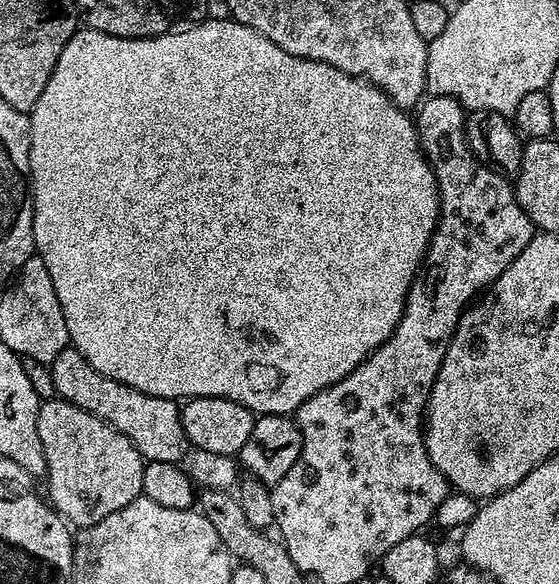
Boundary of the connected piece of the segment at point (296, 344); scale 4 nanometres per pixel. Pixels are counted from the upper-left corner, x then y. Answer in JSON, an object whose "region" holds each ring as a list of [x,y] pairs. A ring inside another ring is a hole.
{"region":[[[202,19],[196,24],[182,27],[175,32],[162,36],[144,36],[144,38],[119,38],[111,34],[103,34],[94,28],[78,27],[73,36],[63,46],[63,54],[59,54],[59,62],[55,62],[55,70],[51,70],[51,78],[47,78],[47,86],[43,86],[43,94],[39,94],[39,102],[35,102],[33,111],[28,113],[31,126],[29,139],[29,191],[33,197],[33,246],[35,254],[43,258],[43,266],[47,266],[47,274],[51,274],[51,286],[55,286],[55,298],[59,298],[59,307],[63,309],[63,322],[67,322],[69,343],[101,376],[111,378],[115,382],[123,382],[135,390],[143,390],[143,394],[155,394],[159,398],[180,401],[182,398],[194,396],[214,396],[215,398],[231,398],[231,402],[239,402],[239,406],[247,406],[255,414],[262,416],[287,416],[296,413],[297,407],[307,398],[319,394],[319,390],[330,388],[335,382],[347,378],[351,370],[359,367],[395,330],[399,318],[405,309],[405,299],[409,287],[417,277],[417,269],[425,258],[425,252],[437,229],[437,217],[441,214],[441,198],[437,194],[437,179],[433,167],[425,159],[425,152],[417,137],[417,125],[414,117],[406,109],[401,108],[386,92],[380,92],[374,84],[360,80],[358,76],[343,74],[325,62],[315,62],[307,58],[299,58],[295,54],[287,54],[287,50],[279,50],[271,38],[263,38],[255,30],[243,26],[238,20]]]}

